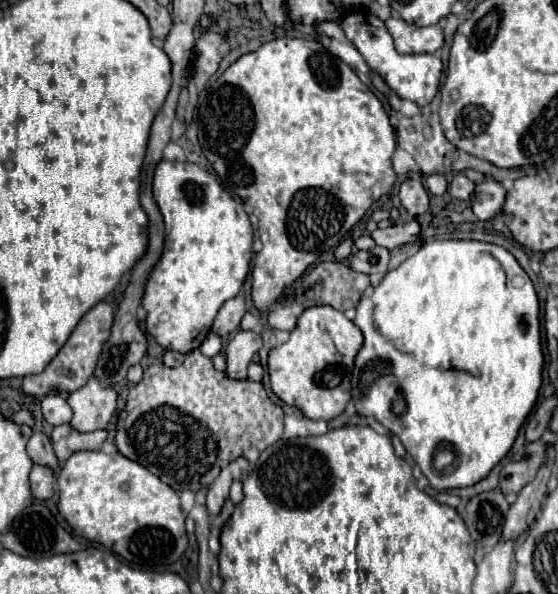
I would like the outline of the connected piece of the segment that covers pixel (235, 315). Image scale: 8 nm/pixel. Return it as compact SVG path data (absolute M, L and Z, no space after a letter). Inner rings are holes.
M238 294L236 298L228 300L220 308L220 312L218 312L218 316L216 316L214 324L212 324L212 332L222 336L222 338L236 332L244 314L246 314L246 302L244 302L244 296Z

